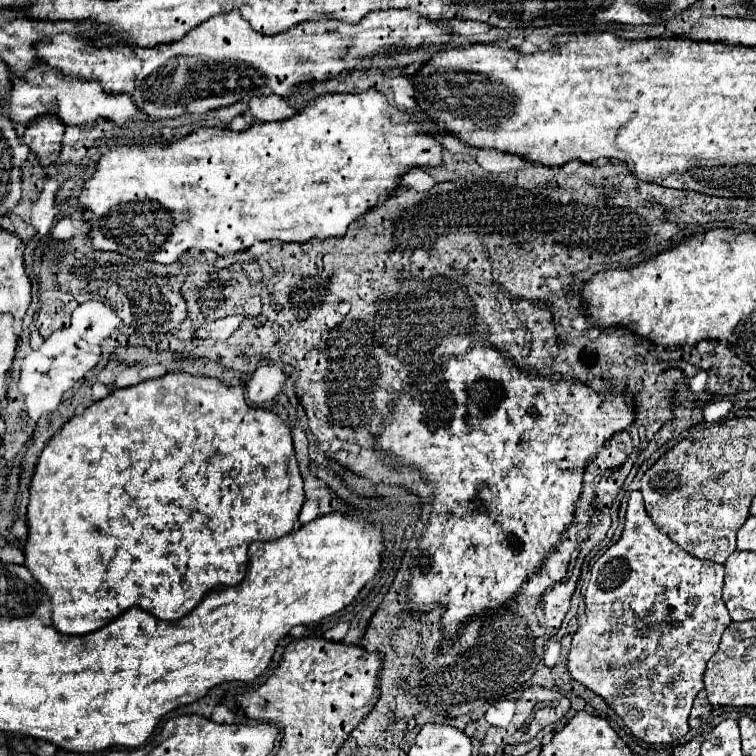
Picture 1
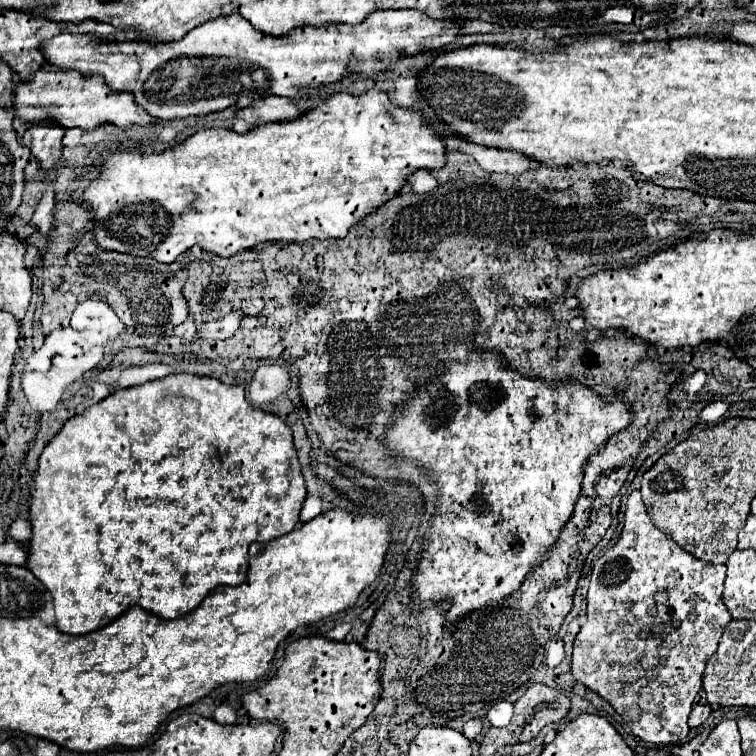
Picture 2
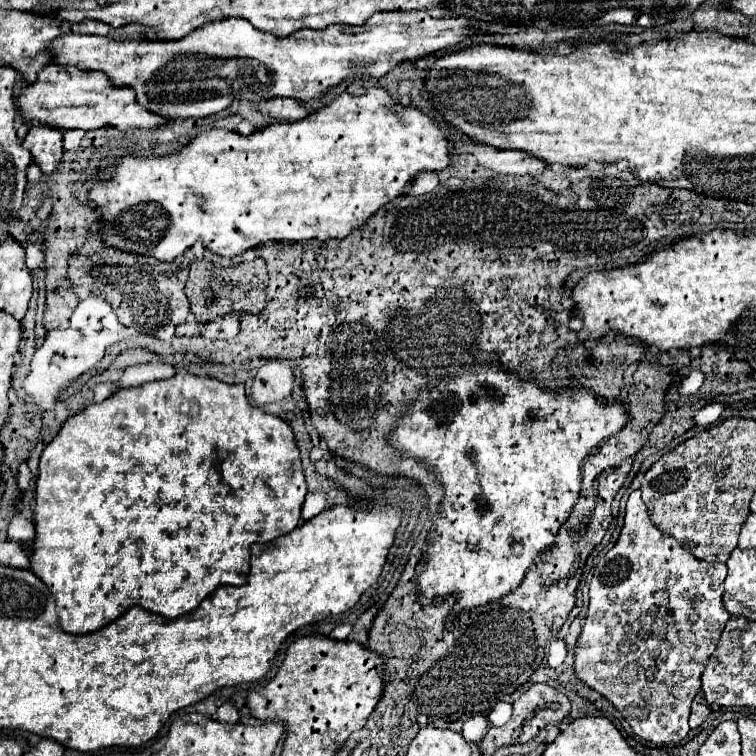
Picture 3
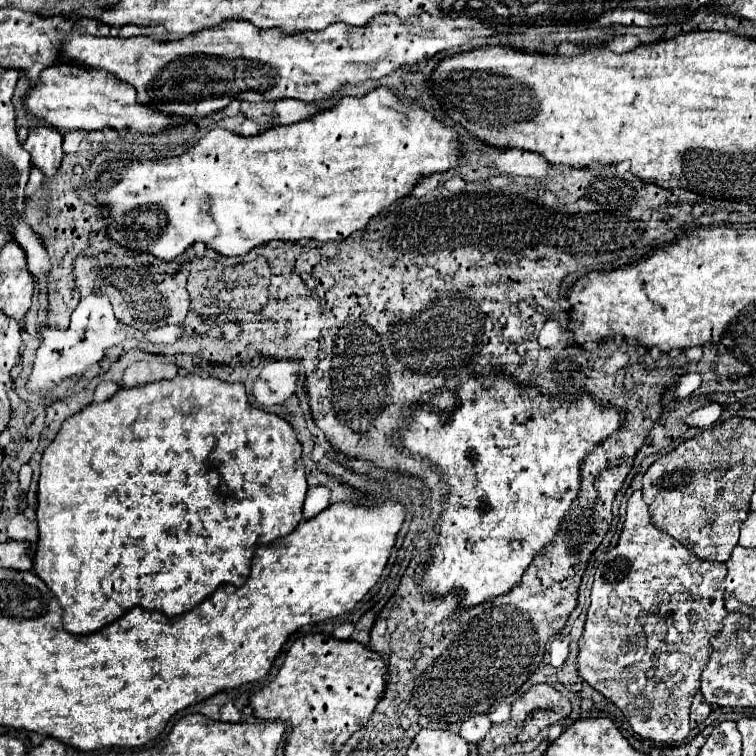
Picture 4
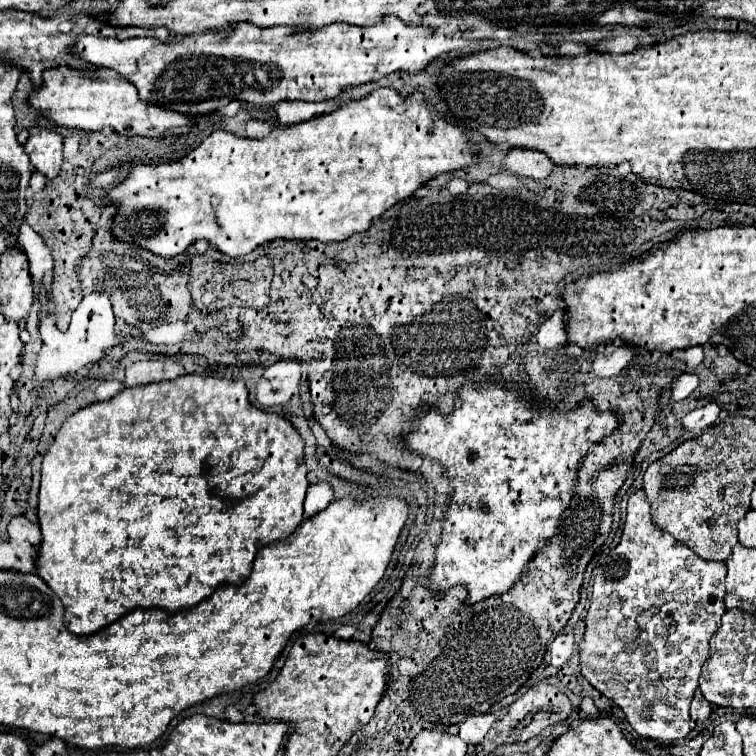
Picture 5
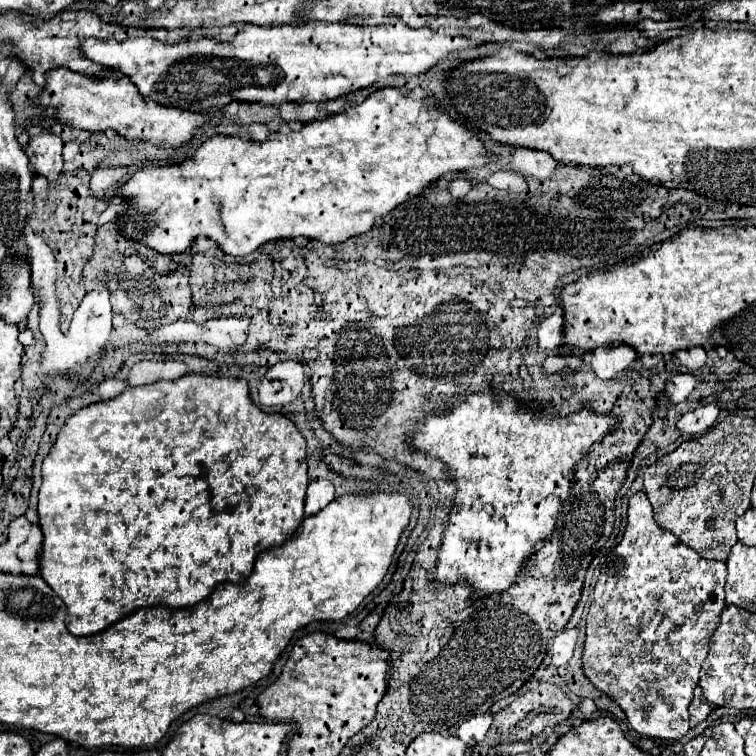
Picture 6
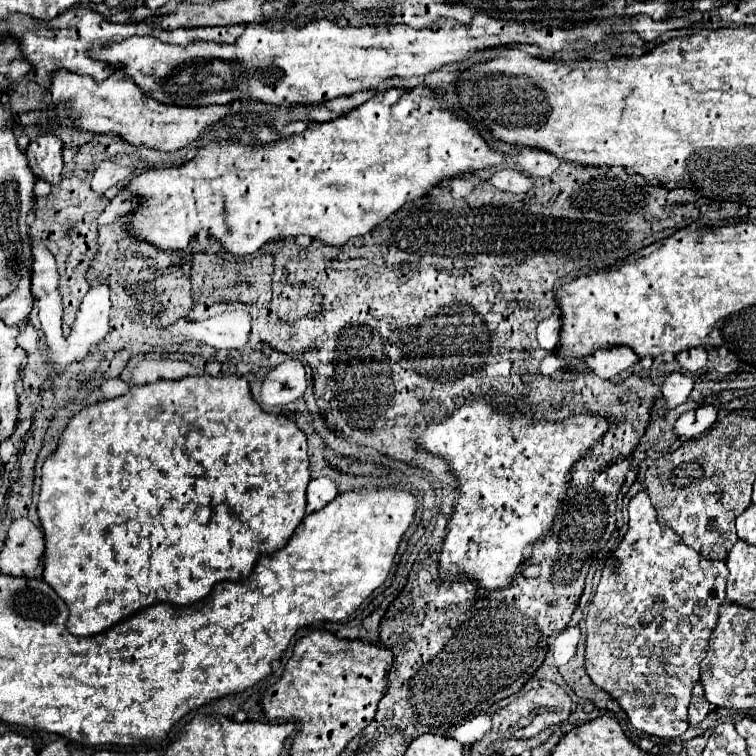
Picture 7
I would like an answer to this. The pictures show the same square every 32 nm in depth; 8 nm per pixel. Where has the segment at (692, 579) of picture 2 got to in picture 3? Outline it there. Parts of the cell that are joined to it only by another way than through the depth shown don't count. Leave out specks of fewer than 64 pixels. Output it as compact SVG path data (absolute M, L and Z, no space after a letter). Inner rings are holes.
M634 490L630 494L628 504L626 504L626 518L624 518L620 538L618 538L616 546L612 550L608 550L604 558L600 558L600 562L598 562L598 566L594 570L594 578L592 578L592 584L590 584L590 606L588 606L588 614L586 614L586 624L584 624L582 634L578 638L578 644L576 644L574 670L576 670L576 676L582 682L586 682L596 692L600 692L606 700L610 700L622 712L622 716L632 726L634 734L638 734L642 740L648 740L648 742L654 742L654 744L680 744L688 736L688 732L690 732L690 728L688 728L690 704L692 704L696 692L700 690L700 676L704 672L704 666L706 666L708 658L716 650L716 640L722 634L722 628L724 628L726 620L730 618L730 614L728 614L728 610L724 608L724 602L722 602L724 578L726 578L726 564L720 564L720 562L710 564L710 562L702 562L696 556L692 556L674 538L660 532L650 522L646 504L640 498L640 490Z

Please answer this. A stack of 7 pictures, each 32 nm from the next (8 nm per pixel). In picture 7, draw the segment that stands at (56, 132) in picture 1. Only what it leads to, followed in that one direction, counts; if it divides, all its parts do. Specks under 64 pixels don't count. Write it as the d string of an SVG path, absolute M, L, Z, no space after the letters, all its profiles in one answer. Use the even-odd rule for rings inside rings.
M38 136L30 142L26 156L36 178L50 184L62 180L62 140L58 136Z

